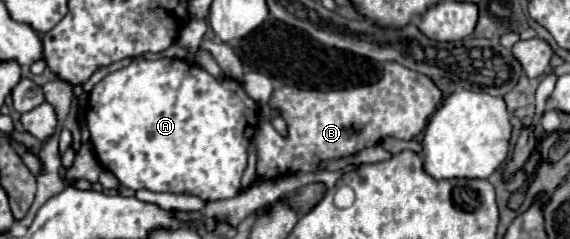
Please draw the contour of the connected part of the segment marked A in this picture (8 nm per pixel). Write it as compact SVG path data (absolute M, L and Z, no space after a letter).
M156 58L156 60L132 60L128 66L106 74L92 90L88 96L88 106L86 106L86 126L90 130L90 142L92 148L102 164L104 170L110 170L122 186L132 188L132 190L152 190L152 192L172 192L172 194L192 194L198 196L202 200L222 200L222 198L234 198L238 196L240 190L240 180L242 174L246 170L248 164L248 144L250 138L256 132L256 124L258 124L258 104L246 94L244 86L234 80L234 78L224 78L224 80L216 80L212 74L208 74L204 68L200 68L198 64L186 62L186 60L178 60L178 58Z

